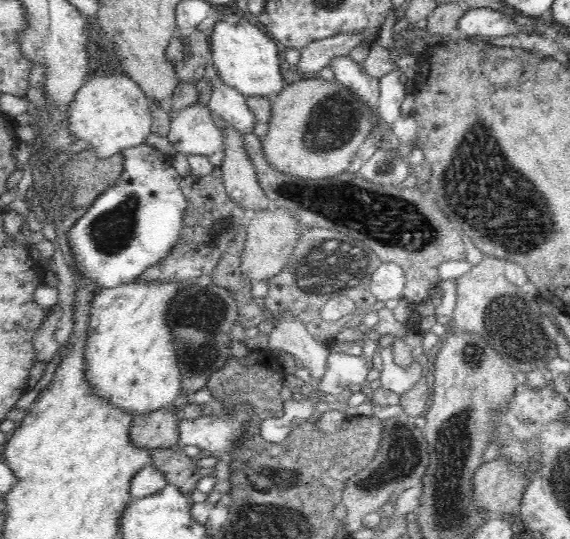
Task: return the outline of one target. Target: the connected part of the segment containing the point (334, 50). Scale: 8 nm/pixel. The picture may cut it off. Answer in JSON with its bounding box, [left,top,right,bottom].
[293,30,367,77]

